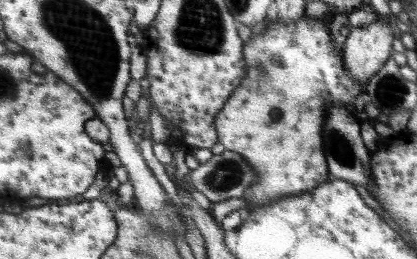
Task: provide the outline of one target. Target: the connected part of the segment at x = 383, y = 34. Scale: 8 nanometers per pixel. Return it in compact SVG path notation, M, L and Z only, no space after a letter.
M381 18L369 26L351 29L344 42L345 67L358 84L366 86L368 80L382 70L393 52L393 38L391 24Z

